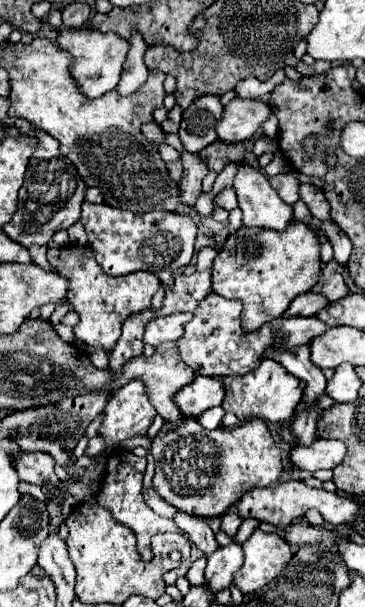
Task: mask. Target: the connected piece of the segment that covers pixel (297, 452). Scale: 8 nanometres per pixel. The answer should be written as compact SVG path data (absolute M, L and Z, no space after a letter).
M316 440L310 446L292 446L288 460L298 470L316 472L322 468L334 468L342 462L346 446L340 440Z

